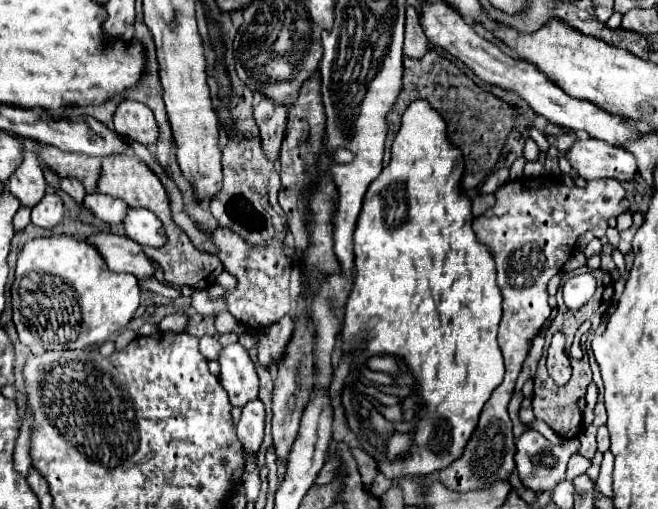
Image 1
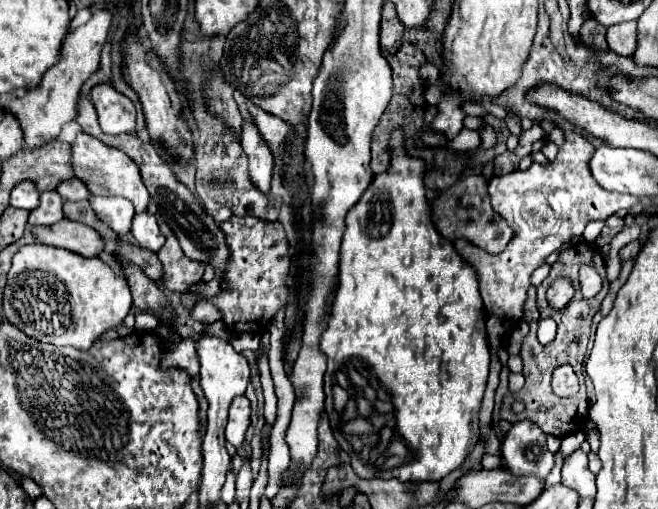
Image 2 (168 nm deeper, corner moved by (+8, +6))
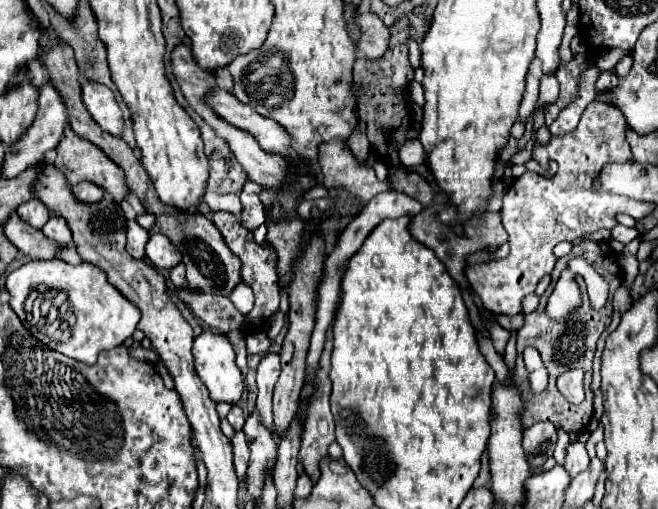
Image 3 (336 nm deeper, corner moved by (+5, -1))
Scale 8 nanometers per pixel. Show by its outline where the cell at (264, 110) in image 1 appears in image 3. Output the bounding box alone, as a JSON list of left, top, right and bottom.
[240,180,264,232]

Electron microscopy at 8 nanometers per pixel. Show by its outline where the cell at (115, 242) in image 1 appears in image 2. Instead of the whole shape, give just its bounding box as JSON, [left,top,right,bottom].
[33,219,105,257]

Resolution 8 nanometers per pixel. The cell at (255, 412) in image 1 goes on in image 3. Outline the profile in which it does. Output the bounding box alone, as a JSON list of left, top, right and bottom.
[228,404,244,430]

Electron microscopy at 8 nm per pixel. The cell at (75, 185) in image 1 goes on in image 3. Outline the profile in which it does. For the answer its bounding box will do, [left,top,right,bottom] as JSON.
[72,182,104,204]

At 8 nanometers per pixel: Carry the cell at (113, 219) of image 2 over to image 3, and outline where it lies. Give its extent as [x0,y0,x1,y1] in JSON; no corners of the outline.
[128,220,150,260]

